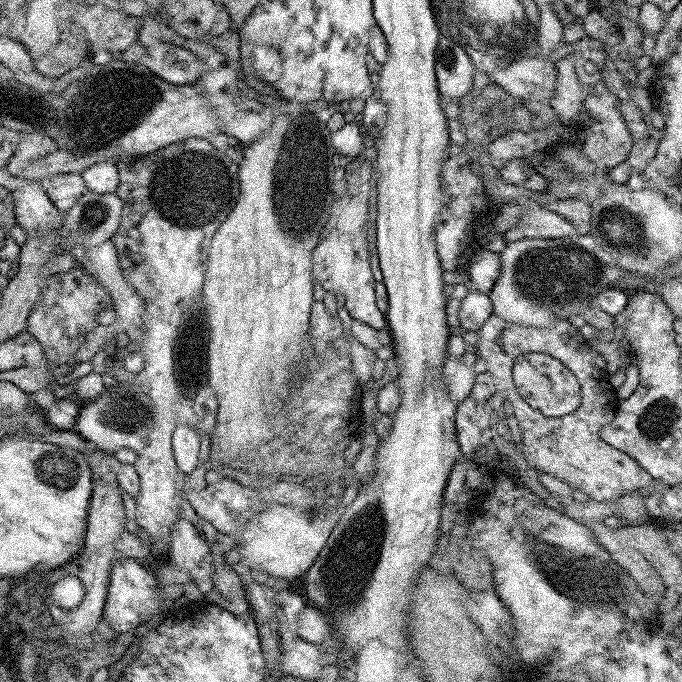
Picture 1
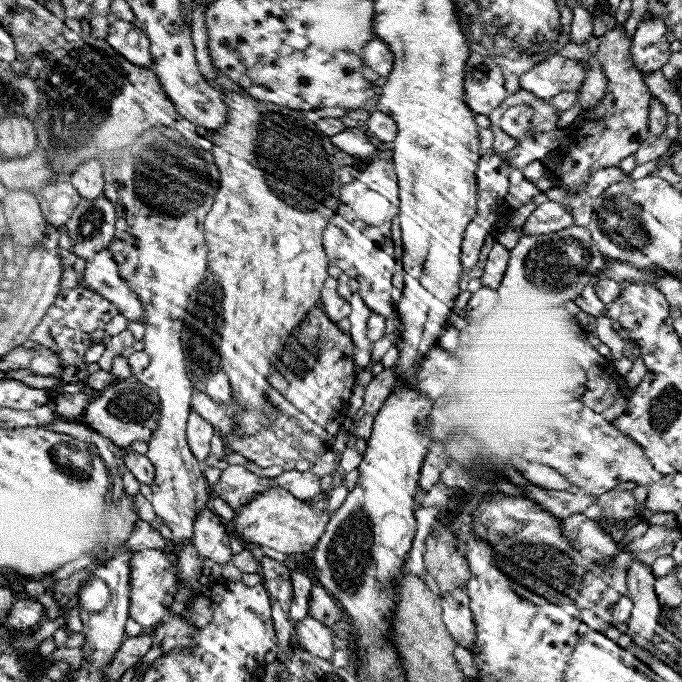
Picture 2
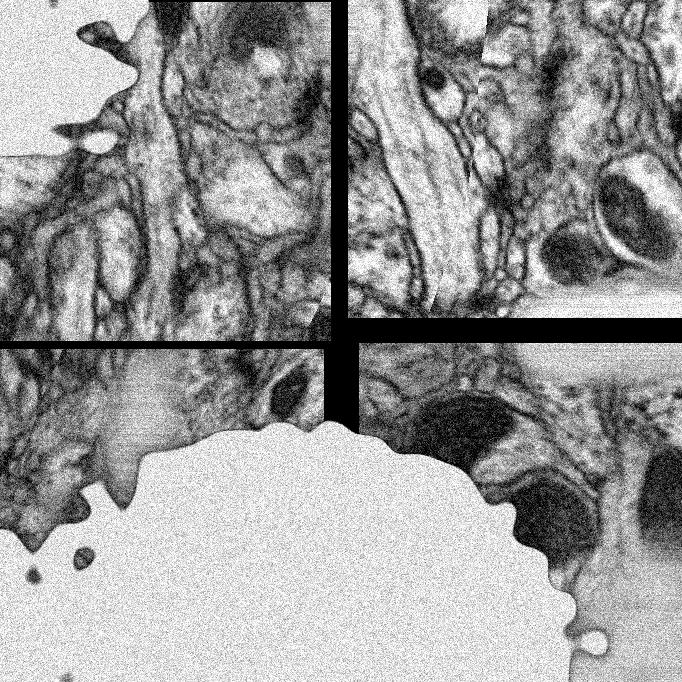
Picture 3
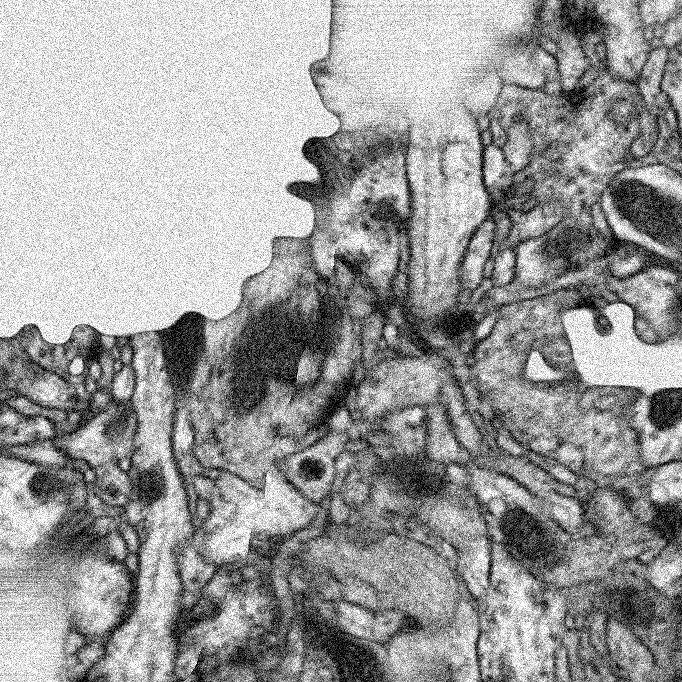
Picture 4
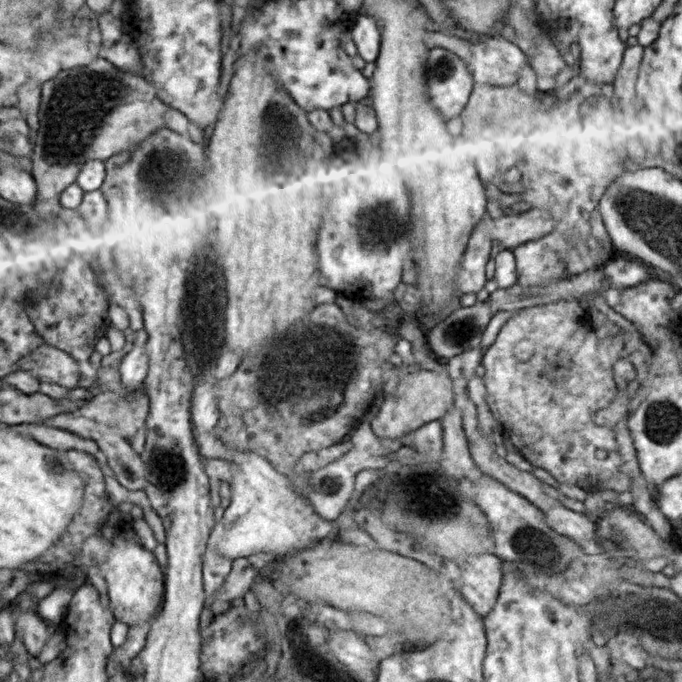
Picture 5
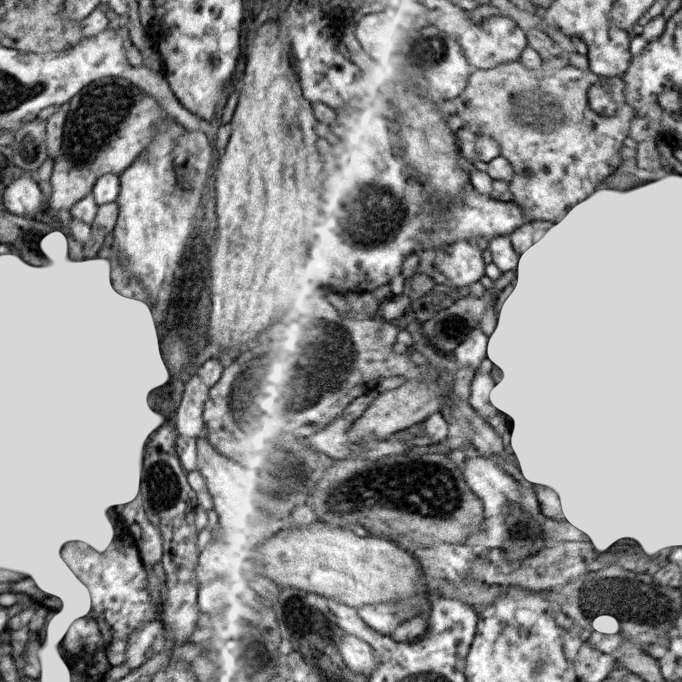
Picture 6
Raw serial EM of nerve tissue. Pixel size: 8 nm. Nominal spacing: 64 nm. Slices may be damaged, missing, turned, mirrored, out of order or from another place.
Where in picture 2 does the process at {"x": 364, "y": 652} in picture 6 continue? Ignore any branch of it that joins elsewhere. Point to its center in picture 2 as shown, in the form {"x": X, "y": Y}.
{"x": 313, "y": 636}

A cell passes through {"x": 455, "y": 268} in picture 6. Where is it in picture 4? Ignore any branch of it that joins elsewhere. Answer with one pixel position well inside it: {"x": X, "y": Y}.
{"x": 480, "y": 249}

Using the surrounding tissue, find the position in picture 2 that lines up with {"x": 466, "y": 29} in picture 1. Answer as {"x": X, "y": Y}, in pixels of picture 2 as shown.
{"x": 501, "y": 41}

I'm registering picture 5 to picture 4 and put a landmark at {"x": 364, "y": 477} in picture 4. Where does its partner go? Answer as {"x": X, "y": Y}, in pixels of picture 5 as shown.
{"x": 380, "y": 495}

